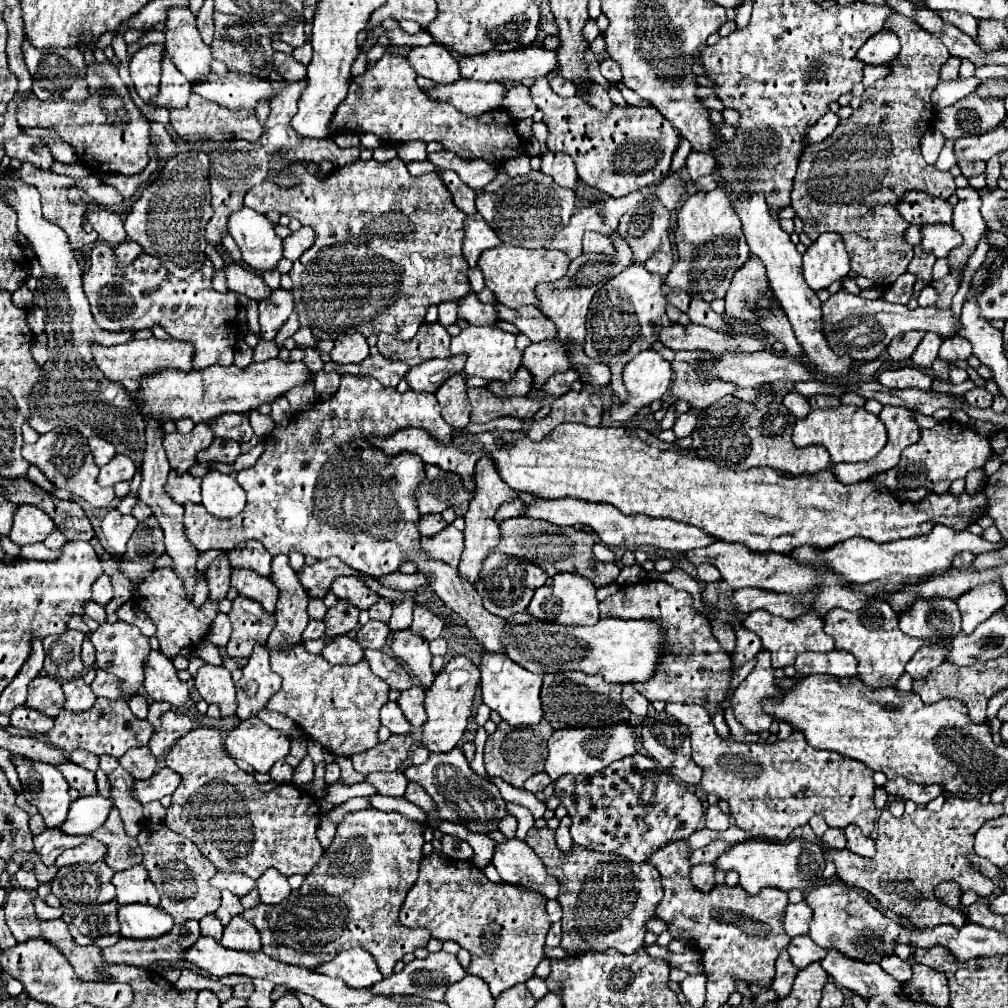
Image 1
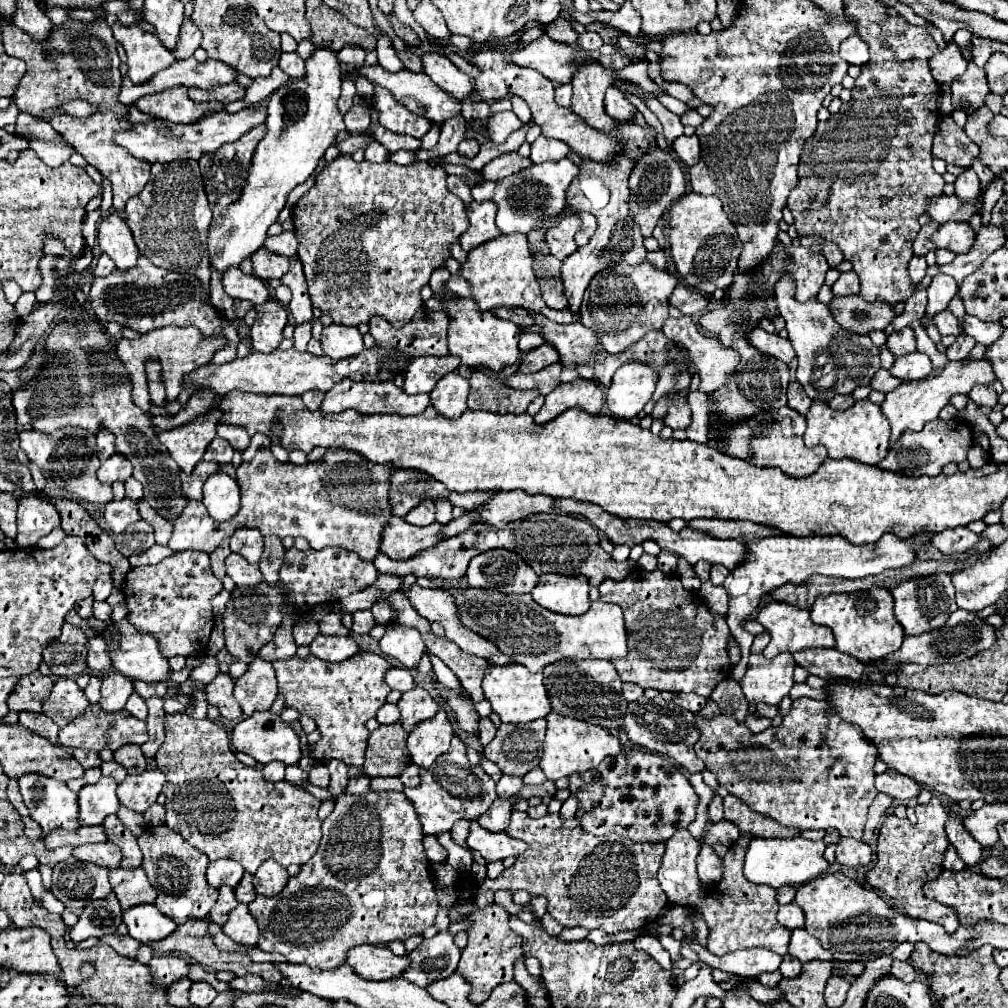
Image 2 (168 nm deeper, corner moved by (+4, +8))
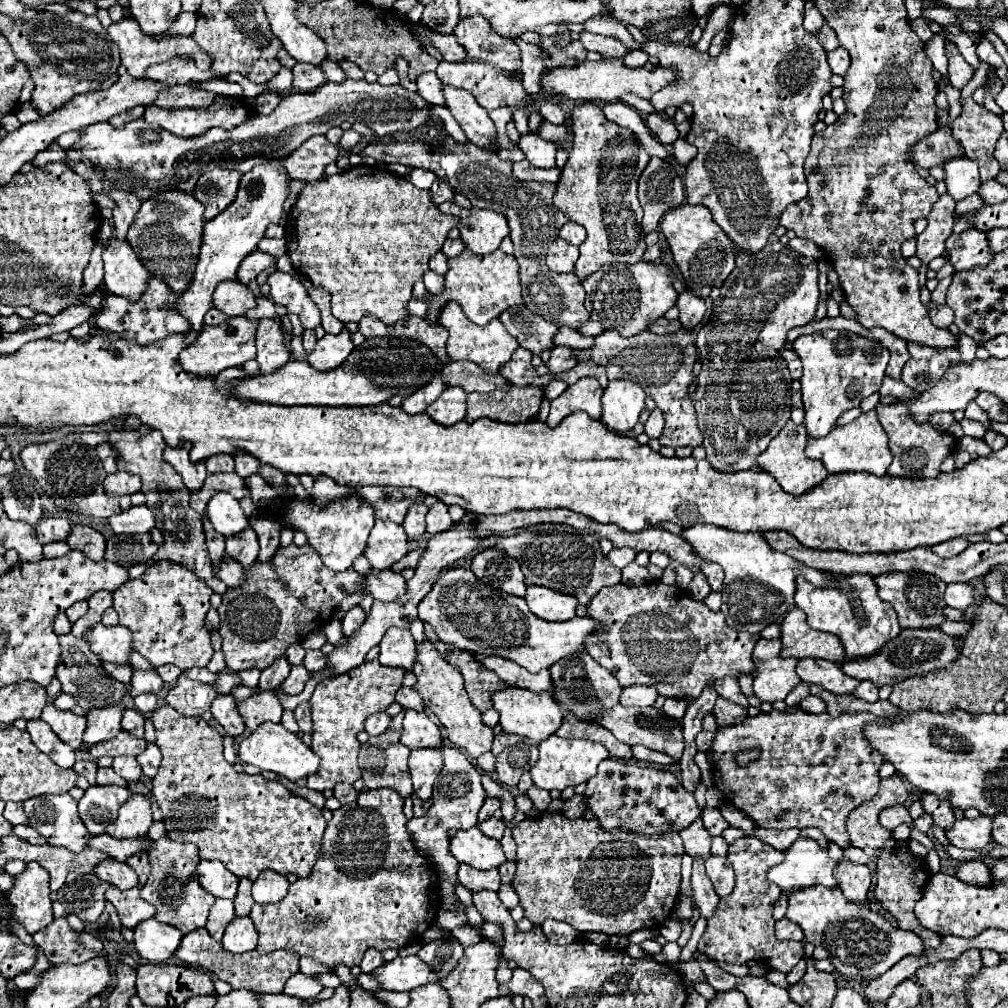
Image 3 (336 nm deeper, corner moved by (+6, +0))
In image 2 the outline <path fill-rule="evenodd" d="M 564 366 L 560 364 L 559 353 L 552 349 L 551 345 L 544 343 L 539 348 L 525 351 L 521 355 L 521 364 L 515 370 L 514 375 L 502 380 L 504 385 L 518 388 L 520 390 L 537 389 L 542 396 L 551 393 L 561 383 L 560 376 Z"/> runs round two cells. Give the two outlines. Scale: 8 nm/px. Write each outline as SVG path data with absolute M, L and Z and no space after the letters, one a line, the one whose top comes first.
M544 343L539 348L522 353L521 364L515 370L514 375L531 375L534 372L540 372L540 370L555 362L560 362L559 353L556 353L551 345Z
M555 362L540 372L531 375L512 375L502 381L506 386L520 390L537 389L542 396L547 396L561 383L560 376L563 369L564 366L560 362Z

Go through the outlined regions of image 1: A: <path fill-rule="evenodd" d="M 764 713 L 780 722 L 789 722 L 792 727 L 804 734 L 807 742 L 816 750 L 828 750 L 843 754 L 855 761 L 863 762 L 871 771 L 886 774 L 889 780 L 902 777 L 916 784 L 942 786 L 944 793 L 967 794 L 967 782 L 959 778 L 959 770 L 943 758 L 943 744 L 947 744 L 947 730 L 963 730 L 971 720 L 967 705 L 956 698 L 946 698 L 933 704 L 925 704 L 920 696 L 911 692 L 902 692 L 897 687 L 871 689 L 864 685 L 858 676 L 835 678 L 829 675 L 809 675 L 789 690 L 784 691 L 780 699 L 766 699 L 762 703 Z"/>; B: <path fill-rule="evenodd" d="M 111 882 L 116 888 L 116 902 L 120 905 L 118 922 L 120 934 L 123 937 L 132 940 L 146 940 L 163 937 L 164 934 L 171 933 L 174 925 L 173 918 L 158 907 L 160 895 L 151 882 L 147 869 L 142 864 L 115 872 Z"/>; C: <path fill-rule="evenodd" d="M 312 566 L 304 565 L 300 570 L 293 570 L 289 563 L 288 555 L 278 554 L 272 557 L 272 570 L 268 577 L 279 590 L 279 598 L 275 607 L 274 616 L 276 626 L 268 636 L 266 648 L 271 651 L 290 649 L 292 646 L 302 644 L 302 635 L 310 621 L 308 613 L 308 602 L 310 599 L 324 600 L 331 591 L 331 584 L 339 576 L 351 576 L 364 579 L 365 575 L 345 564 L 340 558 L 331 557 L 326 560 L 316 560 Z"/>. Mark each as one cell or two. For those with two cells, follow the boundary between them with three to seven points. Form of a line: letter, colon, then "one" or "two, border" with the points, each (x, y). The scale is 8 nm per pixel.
A: one
B: two, border (120, 906), (126, 903), (146, 903), (157, 907)
C: two, border (296, 571), (298, 582), (310, 598)

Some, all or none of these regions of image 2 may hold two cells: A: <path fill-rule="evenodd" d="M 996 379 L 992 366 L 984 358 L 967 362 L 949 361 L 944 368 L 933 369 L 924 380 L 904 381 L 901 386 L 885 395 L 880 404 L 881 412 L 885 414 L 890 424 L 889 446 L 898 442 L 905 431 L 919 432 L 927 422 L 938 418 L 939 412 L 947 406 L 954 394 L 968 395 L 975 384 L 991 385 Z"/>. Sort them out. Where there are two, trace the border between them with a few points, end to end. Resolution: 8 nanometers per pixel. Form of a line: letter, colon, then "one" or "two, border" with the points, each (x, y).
A: one

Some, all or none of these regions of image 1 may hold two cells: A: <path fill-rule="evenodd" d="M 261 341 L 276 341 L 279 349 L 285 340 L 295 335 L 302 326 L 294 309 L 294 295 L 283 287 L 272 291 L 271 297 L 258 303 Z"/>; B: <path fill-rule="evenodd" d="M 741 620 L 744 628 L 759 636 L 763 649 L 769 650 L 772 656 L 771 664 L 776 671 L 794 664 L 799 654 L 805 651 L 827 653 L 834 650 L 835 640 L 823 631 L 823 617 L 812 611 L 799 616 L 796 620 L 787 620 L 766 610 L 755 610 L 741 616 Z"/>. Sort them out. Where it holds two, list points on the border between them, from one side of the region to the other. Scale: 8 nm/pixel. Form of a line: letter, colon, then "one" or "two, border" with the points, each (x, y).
A: two, border (294, 309), (276, 333), (276, 340)
B: one

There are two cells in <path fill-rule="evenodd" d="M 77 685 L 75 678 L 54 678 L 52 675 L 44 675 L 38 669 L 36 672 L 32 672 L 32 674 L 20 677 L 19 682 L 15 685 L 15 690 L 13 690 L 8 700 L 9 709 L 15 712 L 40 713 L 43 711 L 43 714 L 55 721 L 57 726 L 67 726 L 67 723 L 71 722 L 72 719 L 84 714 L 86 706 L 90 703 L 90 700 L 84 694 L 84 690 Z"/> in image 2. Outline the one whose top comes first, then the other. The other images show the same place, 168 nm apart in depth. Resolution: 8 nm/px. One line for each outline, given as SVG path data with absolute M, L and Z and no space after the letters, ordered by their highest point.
M39 669L32 674L20 677L19 682L15 685L10 699L8 700L9 709L15 712L42 711L43 702L47 700L48 694L51 692L55 678L46 676L39 672Z
M55 678L47 700L43 702L43 714L55 721L57 726L67 726L67 723L84 714L90 700L84 690L77 686L75 678Z

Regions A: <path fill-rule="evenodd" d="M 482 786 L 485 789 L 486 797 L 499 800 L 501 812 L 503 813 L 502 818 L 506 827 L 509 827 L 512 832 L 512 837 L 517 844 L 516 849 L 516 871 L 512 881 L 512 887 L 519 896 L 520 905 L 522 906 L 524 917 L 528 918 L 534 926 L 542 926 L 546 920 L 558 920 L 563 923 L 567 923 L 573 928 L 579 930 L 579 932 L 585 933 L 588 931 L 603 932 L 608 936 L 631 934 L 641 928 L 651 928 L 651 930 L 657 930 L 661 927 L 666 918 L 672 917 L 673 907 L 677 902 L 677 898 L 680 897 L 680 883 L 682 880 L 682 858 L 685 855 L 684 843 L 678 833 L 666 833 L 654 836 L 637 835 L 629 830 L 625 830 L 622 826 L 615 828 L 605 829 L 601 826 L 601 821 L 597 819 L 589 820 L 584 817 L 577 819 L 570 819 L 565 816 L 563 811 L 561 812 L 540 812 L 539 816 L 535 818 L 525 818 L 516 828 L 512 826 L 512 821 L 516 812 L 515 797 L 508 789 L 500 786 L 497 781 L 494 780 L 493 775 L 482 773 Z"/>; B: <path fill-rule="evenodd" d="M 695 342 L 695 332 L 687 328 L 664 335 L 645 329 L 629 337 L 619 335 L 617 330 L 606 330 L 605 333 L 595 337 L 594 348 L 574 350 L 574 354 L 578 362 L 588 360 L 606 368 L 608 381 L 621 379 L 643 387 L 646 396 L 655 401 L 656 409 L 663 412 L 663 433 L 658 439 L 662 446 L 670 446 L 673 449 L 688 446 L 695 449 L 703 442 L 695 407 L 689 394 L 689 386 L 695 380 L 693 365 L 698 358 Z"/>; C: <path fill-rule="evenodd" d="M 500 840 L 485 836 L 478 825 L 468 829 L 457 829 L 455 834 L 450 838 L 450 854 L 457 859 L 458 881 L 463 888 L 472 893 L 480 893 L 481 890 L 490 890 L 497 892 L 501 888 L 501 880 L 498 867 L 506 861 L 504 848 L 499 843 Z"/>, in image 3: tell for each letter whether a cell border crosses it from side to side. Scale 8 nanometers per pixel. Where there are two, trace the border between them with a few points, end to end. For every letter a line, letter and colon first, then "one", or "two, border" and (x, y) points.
A: one
B: one
C: two, border (459, 864), (468, 864), (473, 868), (484, 870), (493, 867), (497, 868)

